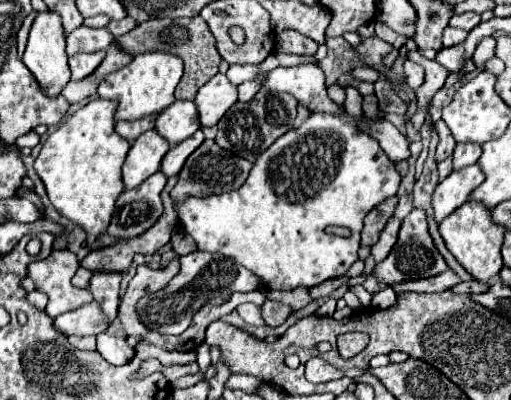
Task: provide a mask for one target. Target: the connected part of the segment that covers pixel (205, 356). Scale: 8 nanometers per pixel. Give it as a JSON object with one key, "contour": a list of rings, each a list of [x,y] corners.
{"contour":[[[201,345],[201,347],[199,347],[199,351],[197,351],[197,363],[199,363],[201,375],[205,377],[205,371],[207,371],[209,365],[211,365],[211,357],[209,357],[209,349],[207,349],[207,345]]]}

